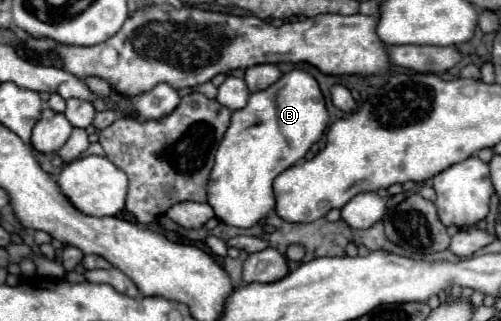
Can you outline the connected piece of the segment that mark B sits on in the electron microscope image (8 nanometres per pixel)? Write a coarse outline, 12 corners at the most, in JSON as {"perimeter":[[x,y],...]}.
{"perimeter":[[294,69],[232,113],[206,183],[222,223],[276,207],[274,179],[328,127]]}

